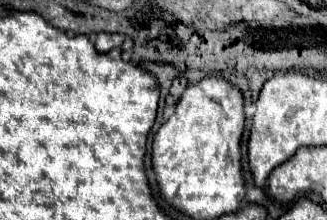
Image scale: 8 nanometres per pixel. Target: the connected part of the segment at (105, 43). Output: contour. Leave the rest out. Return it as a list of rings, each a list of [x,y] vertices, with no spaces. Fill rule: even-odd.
[[[99,33],[97,39],[95,39],[95,49],[99,53],[105,53],[105,51],[111,51],[115,47],[121,47],[123,43],[123,35],[111,35],[111,33]]]

